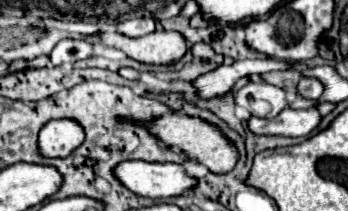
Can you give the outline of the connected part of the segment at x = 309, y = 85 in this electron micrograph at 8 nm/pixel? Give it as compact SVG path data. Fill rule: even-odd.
M302 78L300 80L300 84L298 84L298 92L304 96L304 98L308 98L308 100L318 100L320 98L320 94L322 94L322 90L324 90L324 86L322 86L322 82L320 80L316 80L316 78Z

